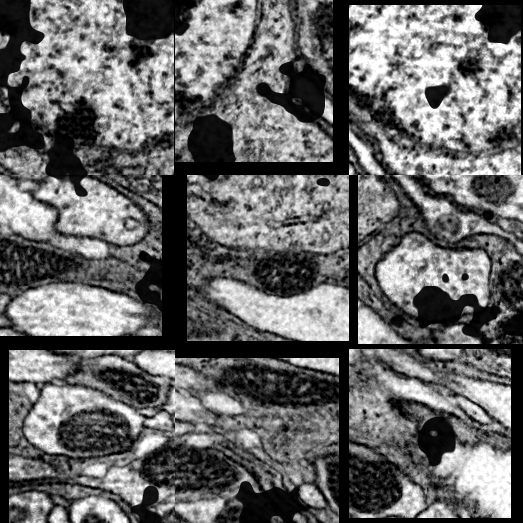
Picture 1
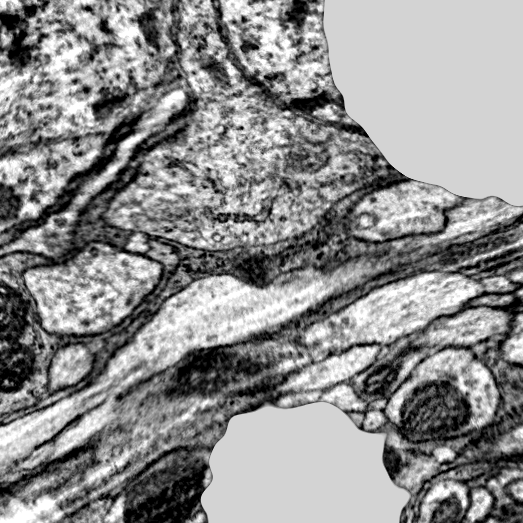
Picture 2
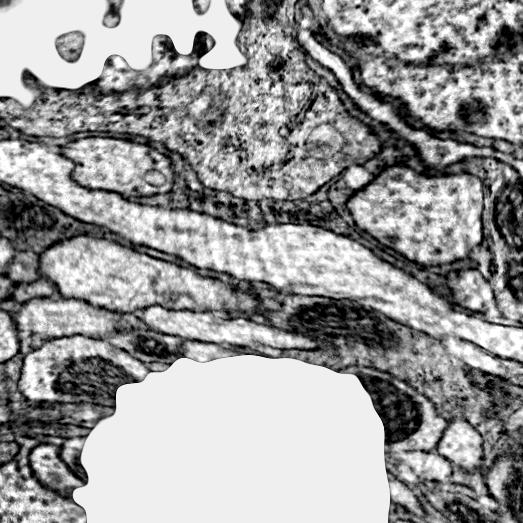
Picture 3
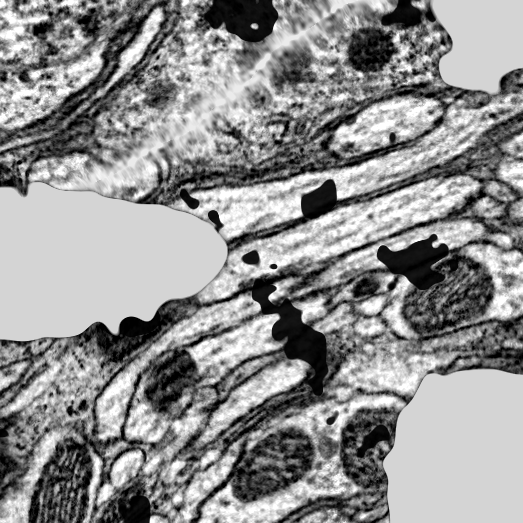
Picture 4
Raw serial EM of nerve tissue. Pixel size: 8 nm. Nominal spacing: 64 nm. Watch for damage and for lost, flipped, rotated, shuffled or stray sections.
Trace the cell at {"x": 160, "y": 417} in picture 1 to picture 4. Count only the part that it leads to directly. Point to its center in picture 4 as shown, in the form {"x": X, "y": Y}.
{"x": 372, "y": 327}

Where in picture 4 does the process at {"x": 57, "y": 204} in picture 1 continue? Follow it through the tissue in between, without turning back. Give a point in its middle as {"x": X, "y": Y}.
{"x": 397, "y": 120}

